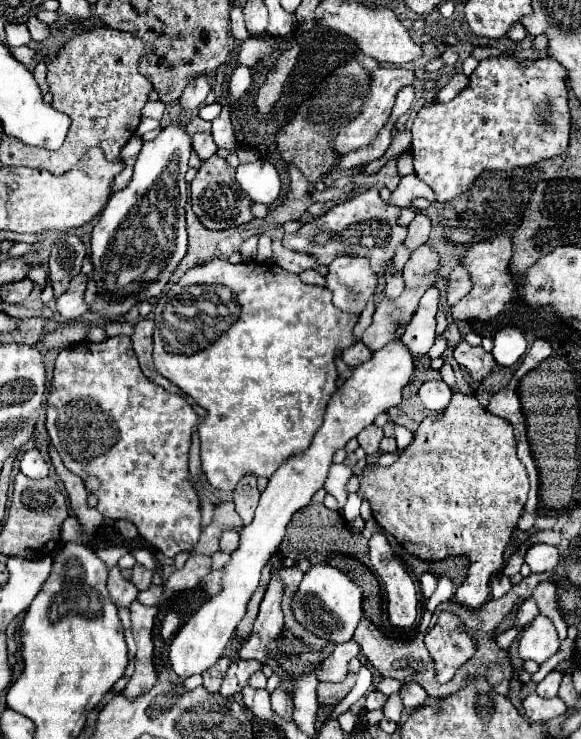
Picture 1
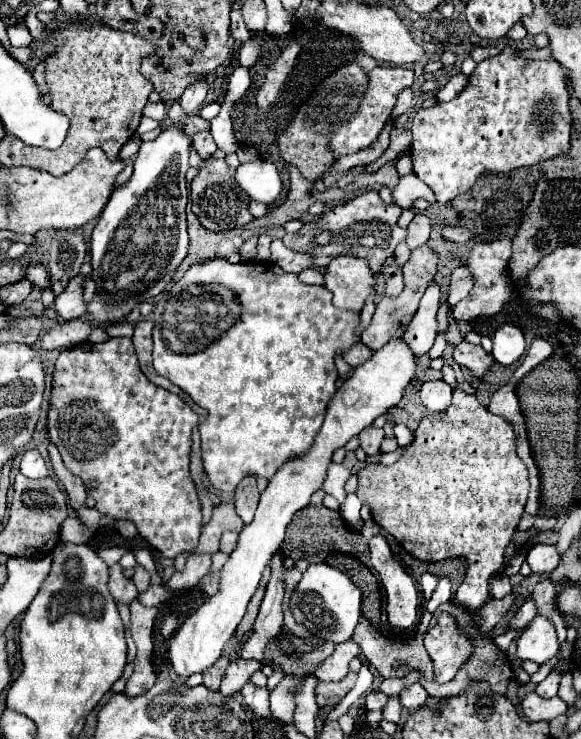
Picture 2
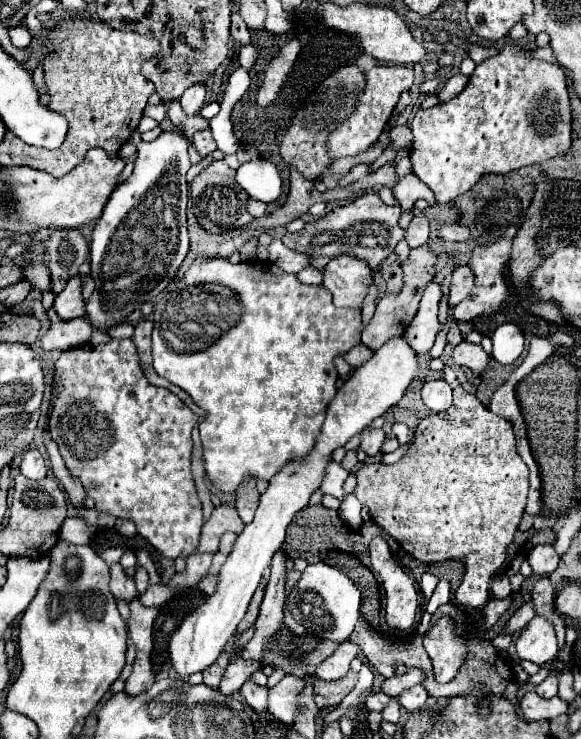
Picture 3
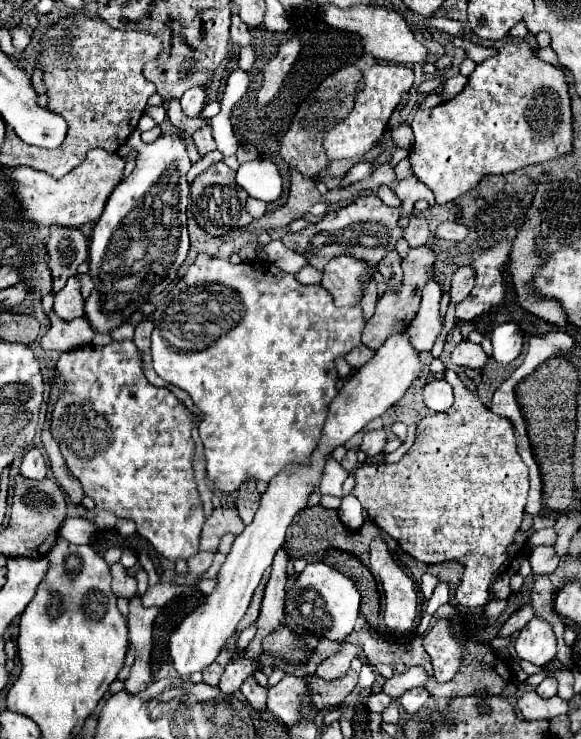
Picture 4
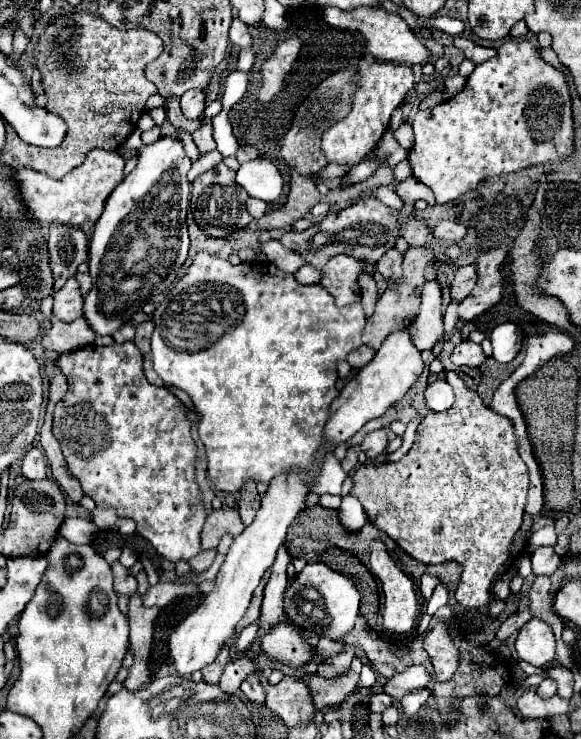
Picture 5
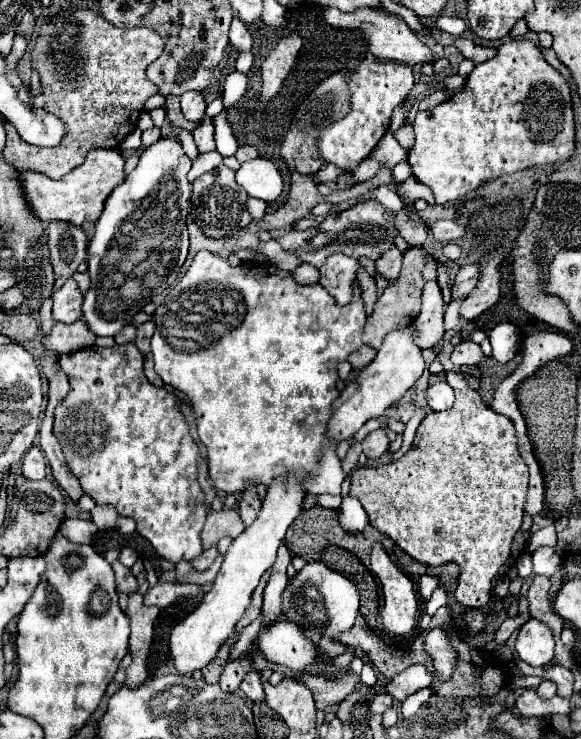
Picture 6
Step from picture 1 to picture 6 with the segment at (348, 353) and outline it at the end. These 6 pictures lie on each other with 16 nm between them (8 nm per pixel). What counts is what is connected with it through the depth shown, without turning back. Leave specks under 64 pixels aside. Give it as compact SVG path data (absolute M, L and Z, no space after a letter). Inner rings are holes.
M362 346L360 350L356 350L356 352L348 358L348 362L350 362L356 370L362 370L362 368L366 368L374 358L376 358L376 350L370 348L370 346Z

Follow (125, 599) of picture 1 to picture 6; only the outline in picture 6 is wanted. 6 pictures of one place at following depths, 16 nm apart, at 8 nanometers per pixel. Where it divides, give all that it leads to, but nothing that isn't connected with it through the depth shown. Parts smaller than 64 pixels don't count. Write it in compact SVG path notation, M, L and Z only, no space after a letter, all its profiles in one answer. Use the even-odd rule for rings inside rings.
M114 560L112 568L114 568L114 574L116 574L116 586L118 586L120 592L130 594L130 592L137 590L138 582L130 568L126 568L120 560Z

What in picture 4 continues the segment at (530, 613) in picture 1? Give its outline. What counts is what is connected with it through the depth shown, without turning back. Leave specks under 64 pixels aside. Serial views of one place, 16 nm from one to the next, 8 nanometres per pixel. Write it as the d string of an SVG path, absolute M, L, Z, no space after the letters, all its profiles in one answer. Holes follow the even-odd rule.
M524 606L522 610L514 612L514 614L502 624L502 628L500 628L500 632L498 632L498 638L508 638L508 636L512 636L514 632L520 632L520 630L524 628L524 624L526 624L532 616L534 616L534 614L532 614L532 608L530 608L530 606Z

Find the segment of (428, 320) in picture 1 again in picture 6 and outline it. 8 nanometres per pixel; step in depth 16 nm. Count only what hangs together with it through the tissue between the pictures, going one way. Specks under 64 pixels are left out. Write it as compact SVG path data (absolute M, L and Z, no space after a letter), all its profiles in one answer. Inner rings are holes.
M426 282L424 294L422 294L422 310L420 316L414 320L414 326L418 330L420 348L432 348L434 344L444 340L446 328L444 328L444 300L438 282Z

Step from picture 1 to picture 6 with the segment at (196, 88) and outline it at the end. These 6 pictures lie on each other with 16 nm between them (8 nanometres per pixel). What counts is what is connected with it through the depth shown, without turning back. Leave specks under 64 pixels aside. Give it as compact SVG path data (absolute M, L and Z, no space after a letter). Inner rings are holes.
M200 92L182 94L182 114L188 122L202 124L206 120L206 102Z

